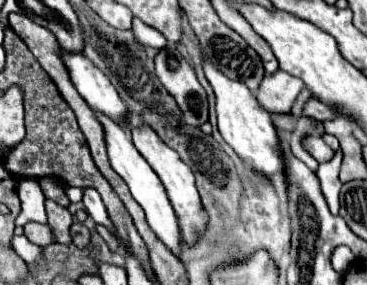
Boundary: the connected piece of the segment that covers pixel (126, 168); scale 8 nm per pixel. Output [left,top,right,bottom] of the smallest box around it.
[96,115,182,255]

